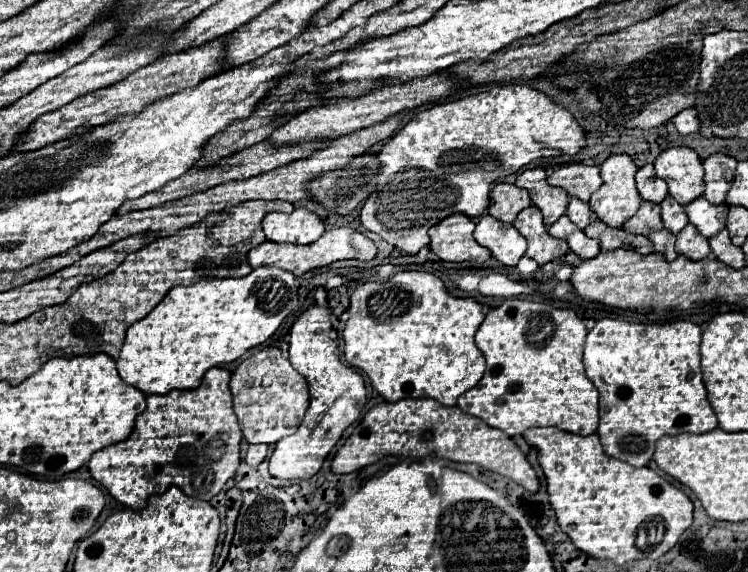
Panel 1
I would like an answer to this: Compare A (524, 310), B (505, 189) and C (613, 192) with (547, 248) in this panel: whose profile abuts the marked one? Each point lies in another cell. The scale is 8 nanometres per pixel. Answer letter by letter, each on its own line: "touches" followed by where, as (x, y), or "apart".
A: apart
B: touches (520, 211)
C: apart

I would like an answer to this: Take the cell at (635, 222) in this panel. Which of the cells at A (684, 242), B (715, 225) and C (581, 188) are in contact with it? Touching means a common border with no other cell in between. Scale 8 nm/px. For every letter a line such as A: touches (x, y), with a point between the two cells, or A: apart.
A: apart
B: apart
C: apart

